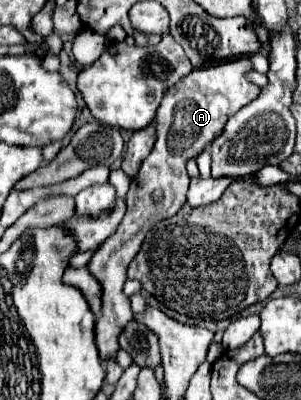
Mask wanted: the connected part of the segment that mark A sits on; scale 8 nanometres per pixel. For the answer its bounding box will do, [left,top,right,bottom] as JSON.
[89,57,261,365]

